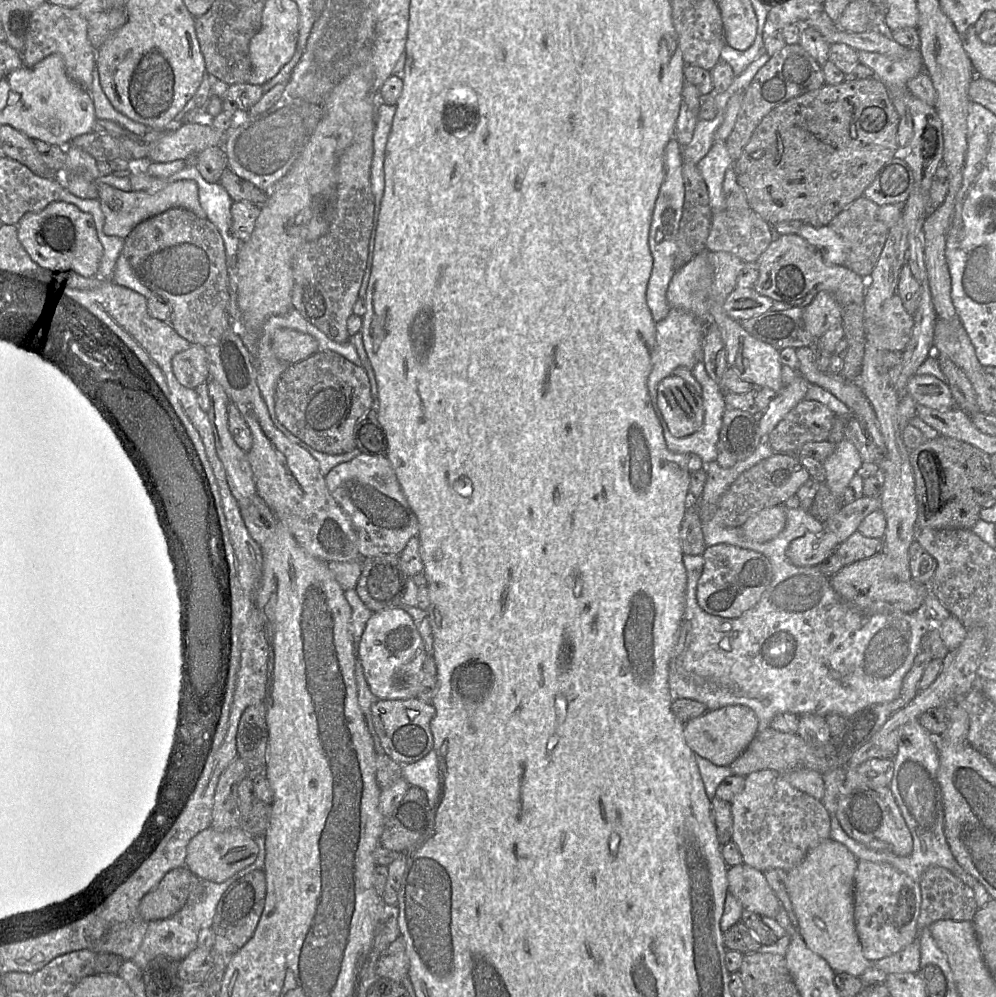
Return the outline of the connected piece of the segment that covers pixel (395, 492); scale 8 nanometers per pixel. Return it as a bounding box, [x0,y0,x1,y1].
[325,453,418,558]

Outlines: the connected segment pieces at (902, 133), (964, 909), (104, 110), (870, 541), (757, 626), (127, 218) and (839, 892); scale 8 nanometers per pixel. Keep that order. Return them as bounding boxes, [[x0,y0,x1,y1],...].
[[858,49,923,151],[917,866,979,933],[90,65,148,136],[835,531,884,566],[647,308,931,733],[97,180,207,239],[786,839,872,977]]

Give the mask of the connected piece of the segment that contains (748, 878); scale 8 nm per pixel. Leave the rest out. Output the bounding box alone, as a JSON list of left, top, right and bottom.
[727,863,782,919]

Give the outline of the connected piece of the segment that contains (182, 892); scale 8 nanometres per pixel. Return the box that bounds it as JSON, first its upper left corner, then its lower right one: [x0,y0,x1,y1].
[139,866,197,922]

